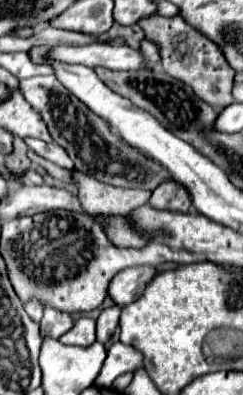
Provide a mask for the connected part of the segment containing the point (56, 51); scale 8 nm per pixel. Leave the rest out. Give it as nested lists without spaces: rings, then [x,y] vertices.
[[[56,46],[50,50],[50,58],[68,64],[84,64],[88,68],[104,66],[110,70],[144,70],[144,58],[140,56],[140,50],[130,46]]]

